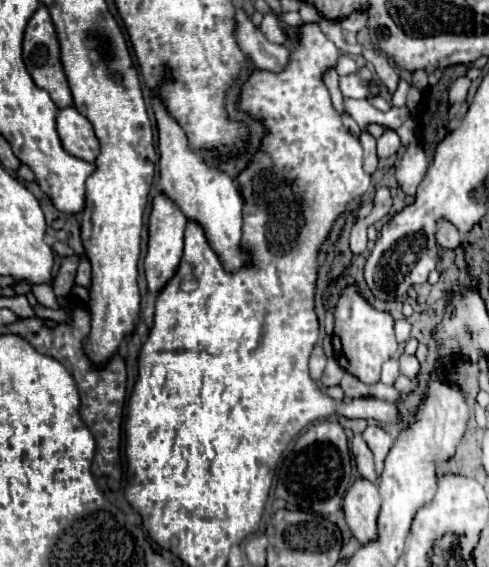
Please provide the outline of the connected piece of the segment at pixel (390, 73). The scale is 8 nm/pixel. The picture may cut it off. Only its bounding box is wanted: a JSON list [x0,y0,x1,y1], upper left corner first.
[364,50,398,92]

